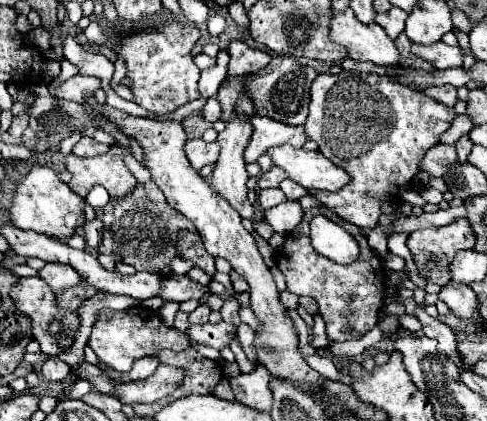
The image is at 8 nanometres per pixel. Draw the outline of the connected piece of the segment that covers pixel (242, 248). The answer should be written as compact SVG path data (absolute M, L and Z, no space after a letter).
M87 93L87 97L83 97L83 103L87 107L91 107L95 113L103 113L103 117L111 117L111 123L115 123L129 139L135 139L141 145L151 179L165 193L167 203L173 209L177 209L179 213L183 213L189 221L195 223L195 227L203 239L203 245L211 255L227 259L231 263L231 267L247 279L247 283L251 287L249 289L251 309L257 315L257 319L261 321L261 327L255 331L253 345L257 349L265 349L265 351L255 351L257 363L265 365L267 371L271 373L271 377L299 381L299 383L309 385L309 389L319 391L323 385L323 377L315 369L311 369L311 365L299 353L299 335L295 331L293 321L287 315L287 307L279 301L279 291L273 283L273 275L271 275L269 267L265 265L263 257L259 255L253 235L249 231L245 231L245 227L241 225L239 213L235 213L235 209L231 209L231 205L227 205L227 201L211 189L211 185L191 167L189 159L185 157L187 135L183 131L183 125L179 121L157 121L151 117L133 117L125 111L109 107L107 103L103 103L103 105L97 103L97 99L91 93Z

